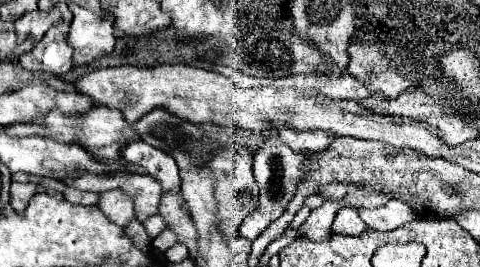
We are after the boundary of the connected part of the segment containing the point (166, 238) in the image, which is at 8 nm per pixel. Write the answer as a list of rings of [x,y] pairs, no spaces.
[[[164,229],[164,231],[152,241],[152,247],[156,247],[158,251],[166,251],[166,249],[172,247],[174,243],[176,243],[176,235],[174,235],[174,231]]]

